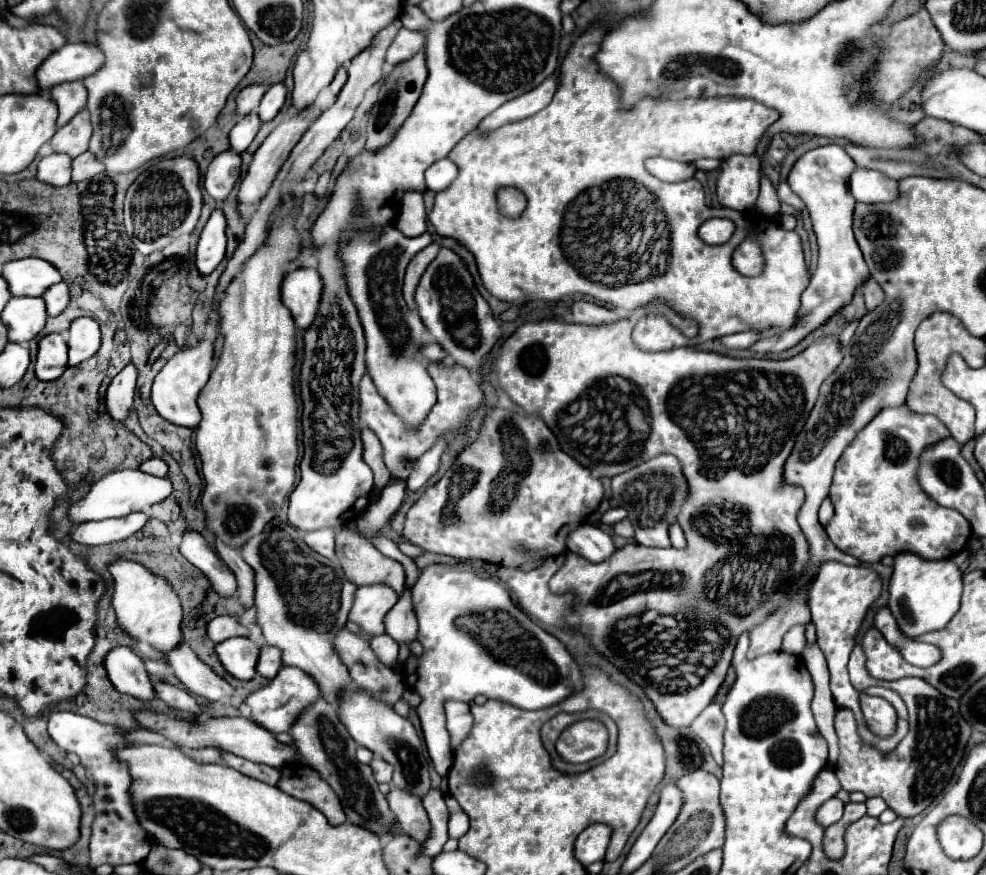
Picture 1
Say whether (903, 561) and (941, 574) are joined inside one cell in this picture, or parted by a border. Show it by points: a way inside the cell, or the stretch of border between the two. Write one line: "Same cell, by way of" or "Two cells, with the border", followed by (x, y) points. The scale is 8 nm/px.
Same cell, by way of (911, 575), (913, 583)

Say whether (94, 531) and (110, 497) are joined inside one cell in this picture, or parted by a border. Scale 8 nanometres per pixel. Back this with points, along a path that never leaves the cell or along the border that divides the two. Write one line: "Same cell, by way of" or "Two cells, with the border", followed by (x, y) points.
Two cells, with the border (77, 523), (102, 521), (110, 518), (123, 518), (126, 517), (128, 514), (133, 514), (134, 512), (146, 512)

